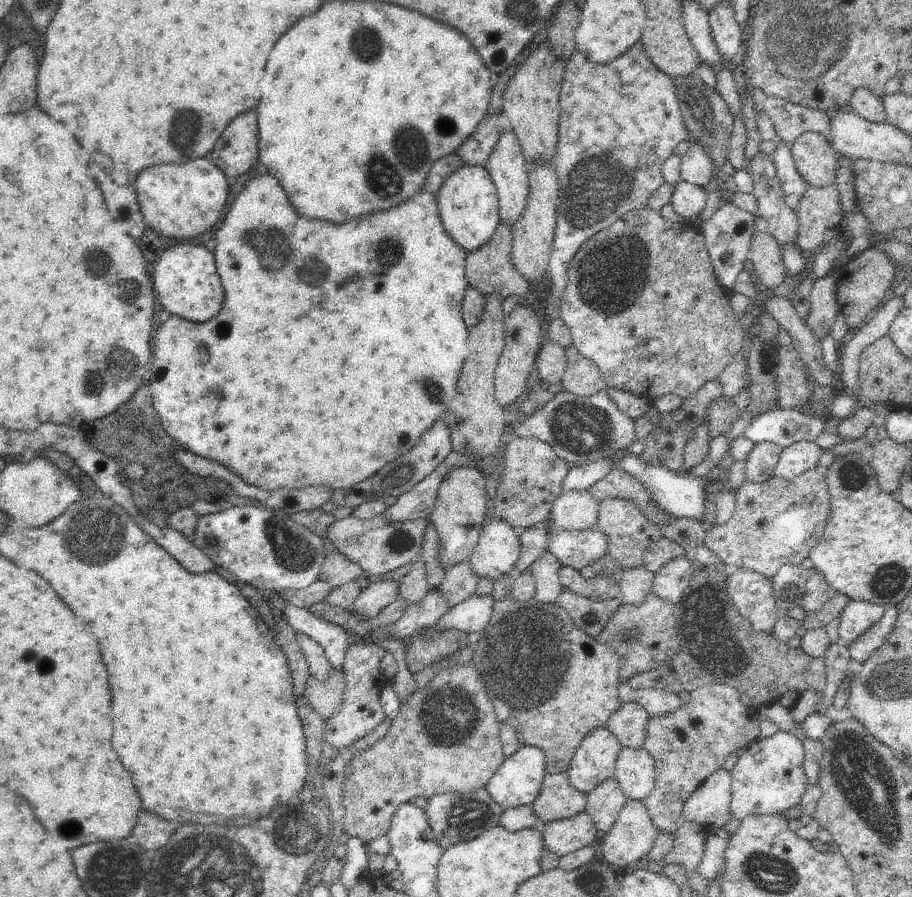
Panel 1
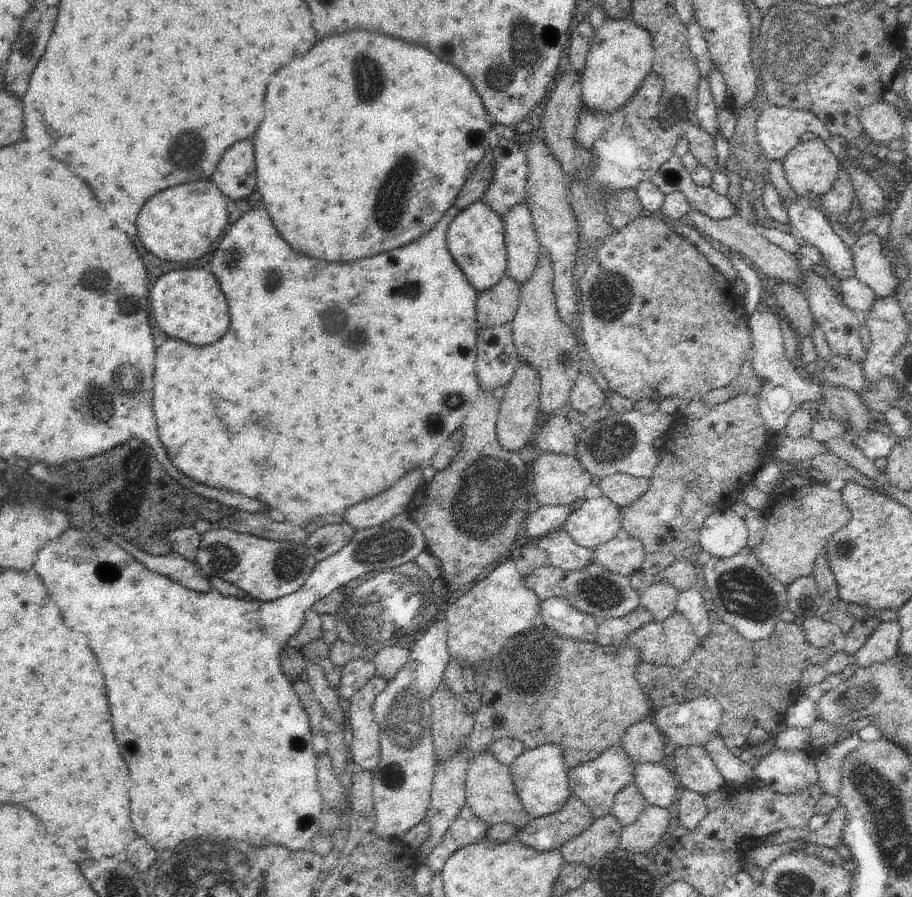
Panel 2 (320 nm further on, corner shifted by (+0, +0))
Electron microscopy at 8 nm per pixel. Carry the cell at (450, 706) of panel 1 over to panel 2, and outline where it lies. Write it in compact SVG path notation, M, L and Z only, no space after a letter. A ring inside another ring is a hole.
M487 749L471 758L466 772L464 792L465 806L468 806L476 817L490 826L499 823L512 824L518 828L518 832L522 832L528 826L528 822L533 820L521 805L509 766L498 762Z

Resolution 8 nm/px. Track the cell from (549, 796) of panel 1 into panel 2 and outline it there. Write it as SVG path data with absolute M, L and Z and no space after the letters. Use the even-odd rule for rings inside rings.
M571 795L558 812L530 820L528 826L518 832L512 840L540 853L559 850L572 838L577 838L584 830L588 830L593 820L588 806L585 806L580 798Z

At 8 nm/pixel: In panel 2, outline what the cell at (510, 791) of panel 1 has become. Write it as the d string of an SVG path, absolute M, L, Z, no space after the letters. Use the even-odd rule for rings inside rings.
M545 743L537 748L528 749L518 756L509 768L521 805L533 820L555 814L572 795L568 788L569 771L564 766L564 752L560 746Z

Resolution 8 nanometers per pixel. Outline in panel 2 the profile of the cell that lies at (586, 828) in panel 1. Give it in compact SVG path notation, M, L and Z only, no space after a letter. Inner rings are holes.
M612 814L594 819L588 830L559 849L563 860L569 864L578 862L592 869L602 858L619 848L622 830Z

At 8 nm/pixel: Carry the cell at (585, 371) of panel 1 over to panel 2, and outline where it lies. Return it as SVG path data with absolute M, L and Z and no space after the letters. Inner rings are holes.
M580 372L576 378L576 384L570 390L569 405L578 412L596 412L605 403L605 392L596 384L593 376L586 372Z

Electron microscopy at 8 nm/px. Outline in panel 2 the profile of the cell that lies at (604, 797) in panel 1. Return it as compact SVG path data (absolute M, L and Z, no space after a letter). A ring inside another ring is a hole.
M631 783L616 794L611 814L624 828L636 822L638 816L642 814L642 810L647 806L646 798L640 793L638 786Z

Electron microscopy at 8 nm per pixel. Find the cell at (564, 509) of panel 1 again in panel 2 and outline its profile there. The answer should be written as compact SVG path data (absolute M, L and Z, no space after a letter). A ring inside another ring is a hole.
M606 496L586 499L578 510L571 512L562 530L580 547L594 549L622 534L620 509Z

